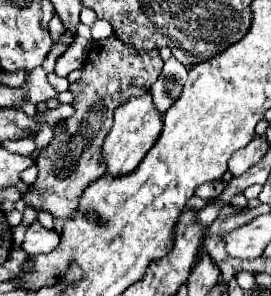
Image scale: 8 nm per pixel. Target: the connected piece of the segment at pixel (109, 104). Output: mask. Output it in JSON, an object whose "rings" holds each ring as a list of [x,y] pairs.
{"rings":[[[117,37],[95,41],[89,51],[89,63],[77,83],[71,83],[75,95],[75,115],[67,119],[67,129],[55,129],[55,139],[37,157],[39,177],[31,191],[23,197],[37,213],[47,211],[53,217],[71,217],[79,209],[83,189],[103,177],[105,165],[99,161],[101,145],[113,125],[113,111],[131,97],[141,97],[149,91],[163,69],[163,59],[157,49],[135,53],[129,47],[119,47]]]}

